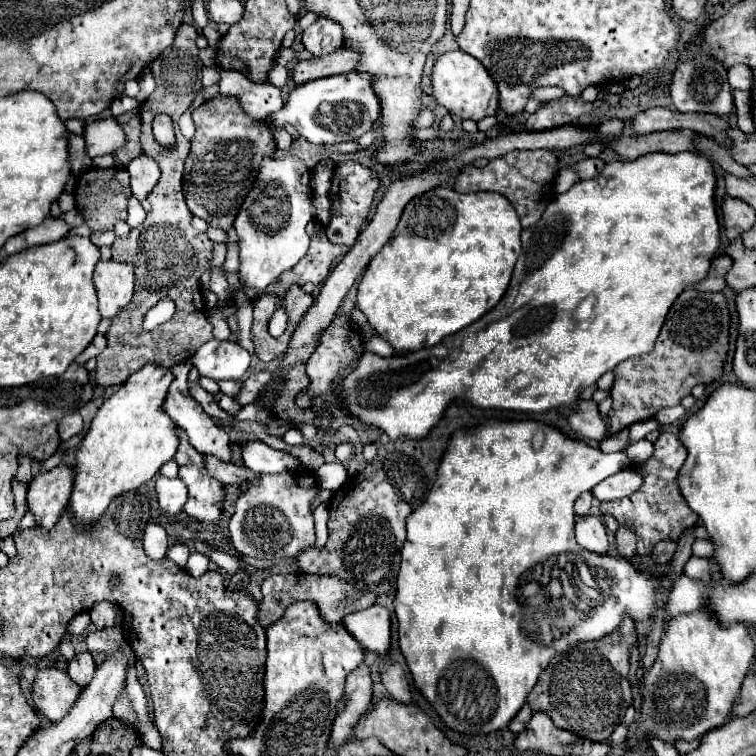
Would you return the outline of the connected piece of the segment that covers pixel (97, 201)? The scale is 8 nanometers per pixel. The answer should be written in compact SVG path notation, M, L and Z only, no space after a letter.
M90 167L78 177L76 183L76 209L82 213L84 223L92 231L108 231L114 229L114 225L122 219L126 221L128 217L128 199L130 199L130 175L126 169L110 167L110 169L100 169L100 167Z

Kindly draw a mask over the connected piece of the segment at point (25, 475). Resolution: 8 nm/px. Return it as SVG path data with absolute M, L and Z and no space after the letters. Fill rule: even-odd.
M20 457L20 469L18 469L16 477L24 485L28 485L32 481L32 469L30 469L30 459L28 457Z

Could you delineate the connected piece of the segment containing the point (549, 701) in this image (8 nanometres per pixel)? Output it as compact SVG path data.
M626 615L616 633L596 641L582 641L556 653L542 671L536 687L528 695L532 711L548 713L556 727L572 731L590 741L608 741L612 731L622 723L626 709L632 705L632 689L628 681L628 651L636 643L636 629Z

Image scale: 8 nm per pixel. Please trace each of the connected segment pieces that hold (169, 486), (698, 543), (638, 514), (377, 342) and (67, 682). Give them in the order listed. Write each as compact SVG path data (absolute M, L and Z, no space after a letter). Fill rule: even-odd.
M158 477L156 479L156 493L158 493L158 503L160 507L170 513L178 515L188 499L188 489L182 483L182 479L168 479L168 477Z
M696 539L692 545L692 553L699 557L712 557L714 547L712 547L709 540Z
M662 431L658 441L654 443L654 455L646 463L634 465L634 469L644 479L642 487L630 497L610 503L600 503L602 517L612 515L618 521L618 525L630 527L636 533L636 553L642 557L650 555L654 545L660 541L678 541L678 537L686 529L694 527L698 521L698 515L688 507L678 487L678 471L684 461L686 461L686 447L678 439L678 435L670 431Z
M374 335L370 341L364 343L364 351L372 351L372 353L376 353L376 355L380 355L380 357L392 357L392 355L394 355L394 349L390 347L390 343L384 341L384 339L378 337L378 335Z
M54 667L42 669L36 675L34 687L32 687L32 699L34 699L36 711L52 723L64 719L64 715L76 703L80 693L82 693L82 687L78 687L70 679L70 675L66 675L66 671L60 671Z

